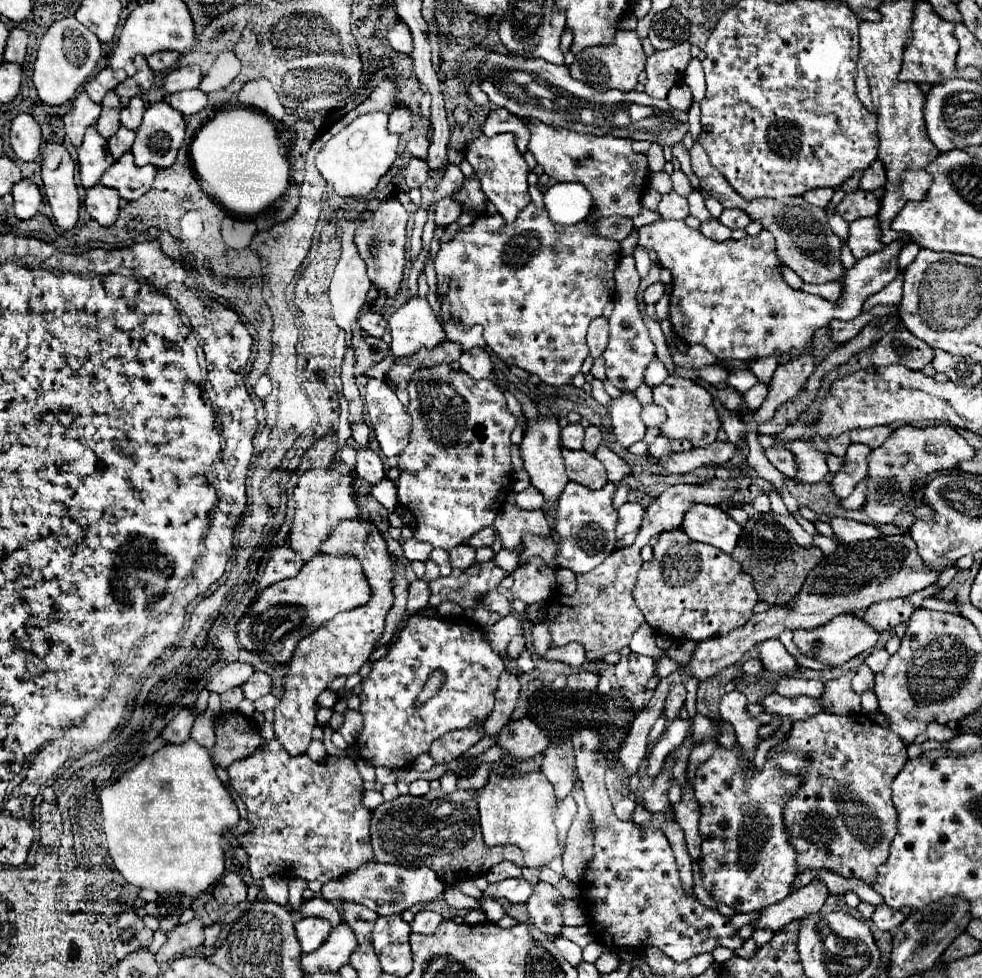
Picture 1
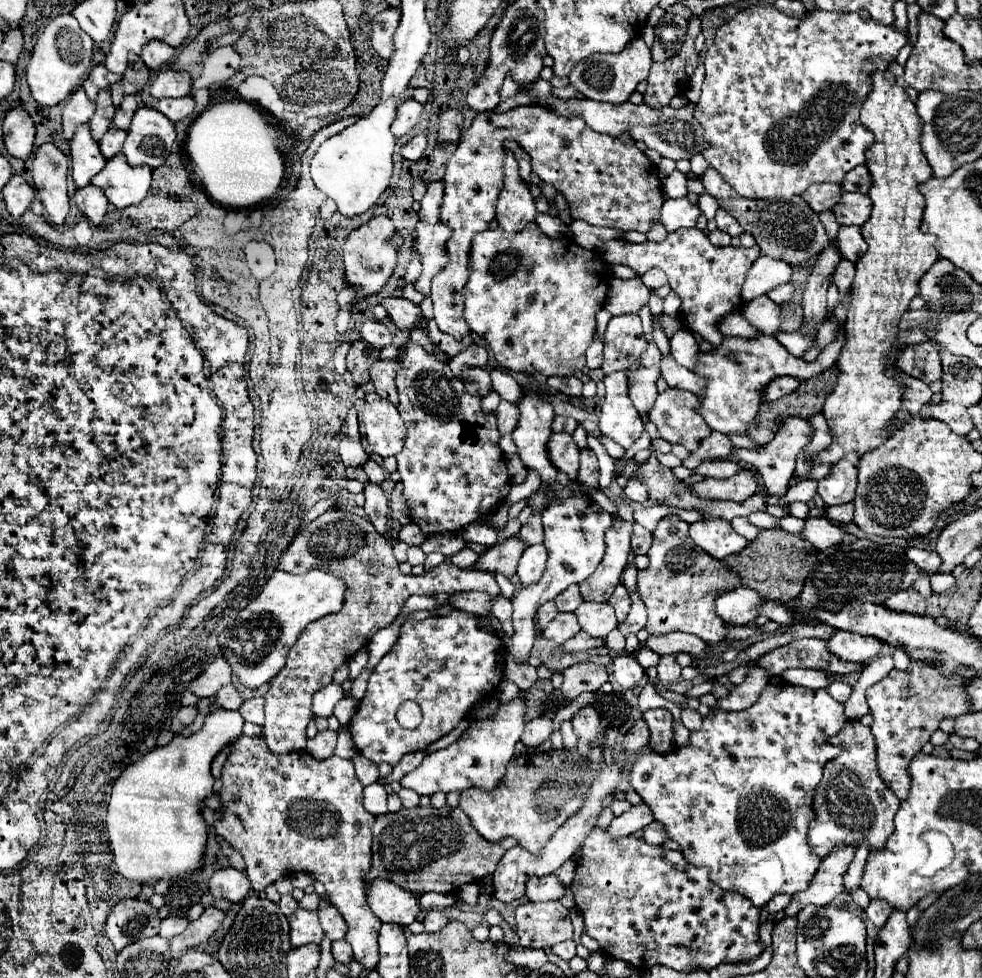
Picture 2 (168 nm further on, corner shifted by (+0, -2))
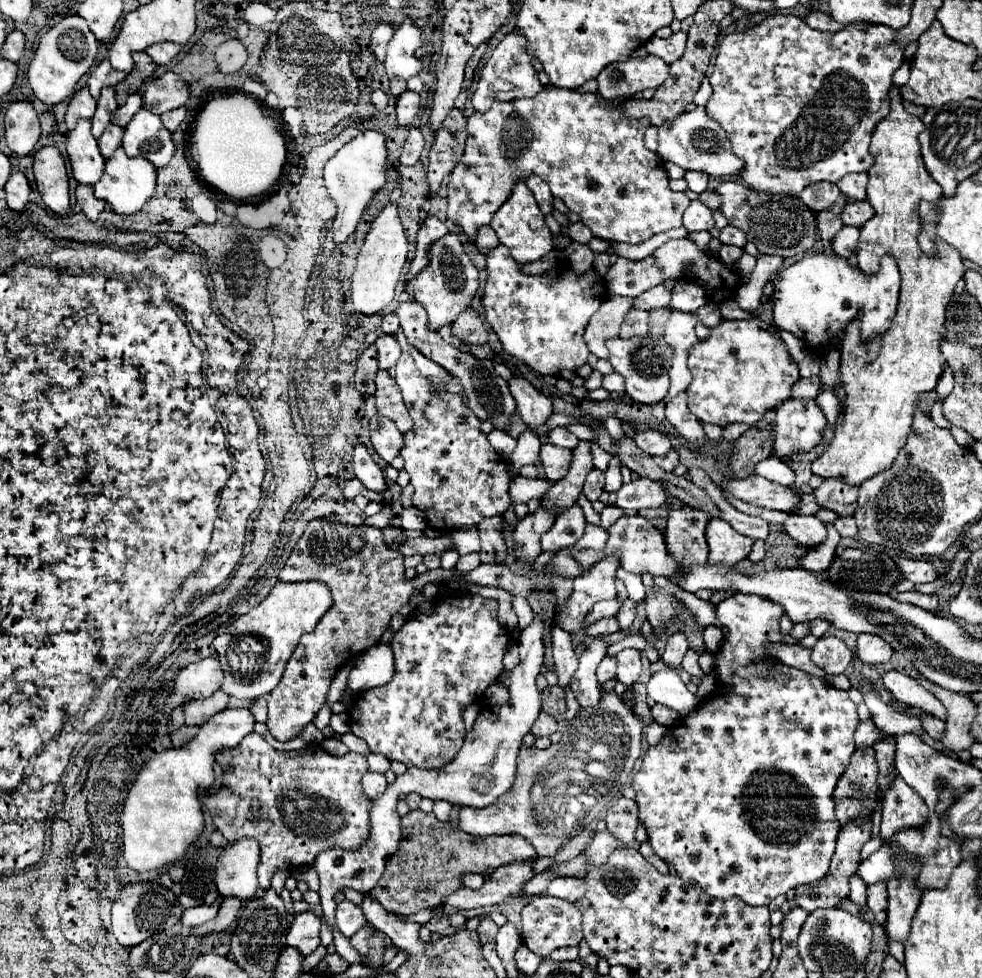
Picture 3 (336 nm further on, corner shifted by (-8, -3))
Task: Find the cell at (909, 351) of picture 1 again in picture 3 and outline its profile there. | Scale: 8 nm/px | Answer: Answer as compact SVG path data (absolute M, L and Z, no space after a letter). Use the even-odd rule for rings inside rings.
M945 367L943 369L943 373L941 373L941 379L937 381L937 387L935 387L935 391L937 391L937 397L939 399L945 399L951 391L953 391L953 373L951 373L951 369L949 367Z

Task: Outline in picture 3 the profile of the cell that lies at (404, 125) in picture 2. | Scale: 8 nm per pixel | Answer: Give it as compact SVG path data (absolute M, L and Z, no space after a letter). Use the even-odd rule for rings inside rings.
M405 91L401 93L401 97L397 99L397 121L403 127L409 127L413 123L413 119L419 115L421 107L419 107L419 95L413 91Z

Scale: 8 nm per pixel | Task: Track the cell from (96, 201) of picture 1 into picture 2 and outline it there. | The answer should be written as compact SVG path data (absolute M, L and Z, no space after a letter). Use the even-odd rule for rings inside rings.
M83 186L83 188L77 188L75 194L73 194L73 200L77 204L77 208L93 222L93 224L99 224L103 220L103 216L107 214L107 208L109 208L109 202L103 194L103 190L99 190L97 186Z

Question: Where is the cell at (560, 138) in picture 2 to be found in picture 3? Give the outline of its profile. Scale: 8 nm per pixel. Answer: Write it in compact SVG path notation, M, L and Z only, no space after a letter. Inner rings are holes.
M553 85L529 99L493 103L489 111L475 113L467 119L465 153L451 171L447 183L447 217L467 235L469 243L475 243L479 227L489 225L493 213L509 197L513 183L537 173L551 187L551 193L563 199L565 205L581 217L581 223L599 239L641 243L657 233L681 227L681 217L689 207L689 197L671 191L661 159L643 145L643 133L649 125L649 119L625 119L617 109L605 107L605 101L599 95Z

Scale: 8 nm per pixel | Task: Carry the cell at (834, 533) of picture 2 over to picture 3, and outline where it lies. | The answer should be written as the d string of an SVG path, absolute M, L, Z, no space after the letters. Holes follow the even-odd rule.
M791 515L785 523L785 531L805 547L819 547L827 541L827 529L815 515Z

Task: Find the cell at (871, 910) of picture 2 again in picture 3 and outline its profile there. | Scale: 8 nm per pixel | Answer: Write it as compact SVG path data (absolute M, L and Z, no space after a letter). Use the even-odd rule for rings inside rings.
M875 883L867 887L867 909L875 915L879 925L887 921L887 885Z

